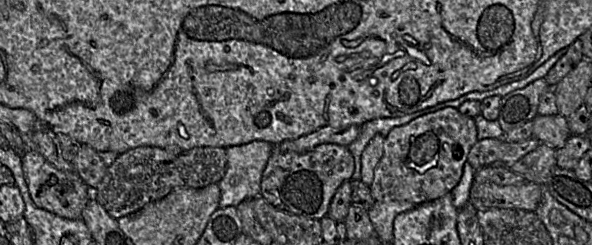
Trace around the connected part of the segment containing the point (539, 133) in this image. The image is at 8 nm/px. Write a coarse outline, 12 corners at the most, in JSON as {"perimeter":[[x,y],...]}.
{"perimeter":[[559,113],[537,115],[532,137],[554,149],[572,136]]}

